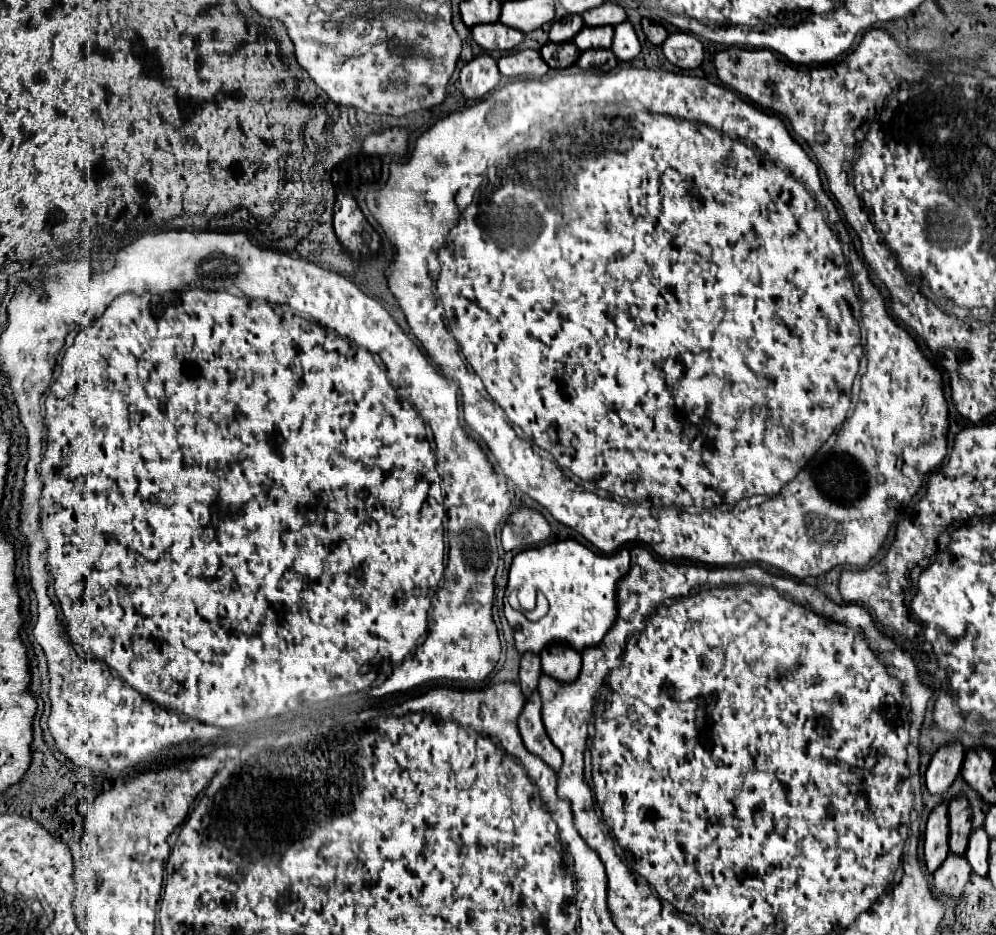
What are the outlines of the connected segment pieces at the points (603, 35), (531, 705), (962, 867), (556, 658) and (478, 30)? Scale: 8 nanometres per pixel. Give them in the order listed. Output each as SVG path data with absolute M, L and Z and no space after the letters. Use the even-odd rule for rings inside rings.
M602 25L602 27L584 27L576 37L574 43L580 51L586 49L610 49L614 37L614 27Z
M532 693L530 699L526 699L526 705L518 719L518 729L520 729L526 749L538 755L548 767L552 767L558 773L558 769L562 767L562 753L552 745L552 741L546 735L546 729L540 719L540 695L538 693Z
M948 855L946 861L940 865L940 869L932 875L934 889L942 893L944 897L950 897L958 901L964 893L964 887L968 883L972 869L966 863L966 857L960 855Z
M550 645L540 653L542 673L558 683L572 683L580 675L580 653L566 645Z
M488 23L488 25L476 25L472 27L474 41L484 51L512 51L524 35L512 27L506 27L502 23Z

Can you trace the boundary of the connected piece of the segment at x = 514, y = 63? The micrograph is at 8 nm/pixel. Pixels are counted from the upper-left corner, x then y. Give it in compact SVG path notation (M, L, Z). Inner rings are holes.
M530 49L500 57L498 69L504 77L524 77L524 79L542 79L548 73L548 65L540 57L540 53Z

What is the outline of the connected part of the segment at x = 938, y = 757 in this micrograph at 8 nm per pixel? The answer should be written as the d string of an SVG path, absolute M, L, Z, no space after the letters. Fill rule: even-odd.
M946 745L936 751L926 771L926 789L930 795L942 795L954 783L964 761L962 745Z

